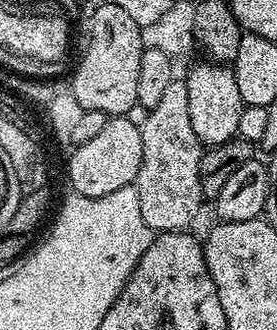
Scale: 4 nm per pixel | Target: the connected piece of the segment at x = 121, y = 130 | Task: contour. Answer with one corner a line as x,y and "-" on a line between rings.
126,115
109,118
105,126
84,144
74,145
71,157
67,160
67,180
71,183
70,191
85,198
101,198
105,194
113,194
113,190
121,190
134,184
141,170
141,128

